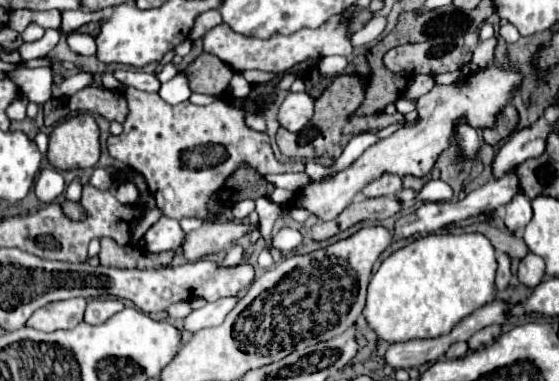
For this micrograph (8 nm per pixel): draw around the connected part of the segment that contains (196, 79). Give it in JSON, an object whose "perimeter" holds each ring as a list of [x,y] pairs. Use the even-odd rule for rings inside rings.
{"perimeter":[[[200,54],[184,70],[192,92],[198,94],[224,94],[230,86],[234,70],[214,54]]]}

